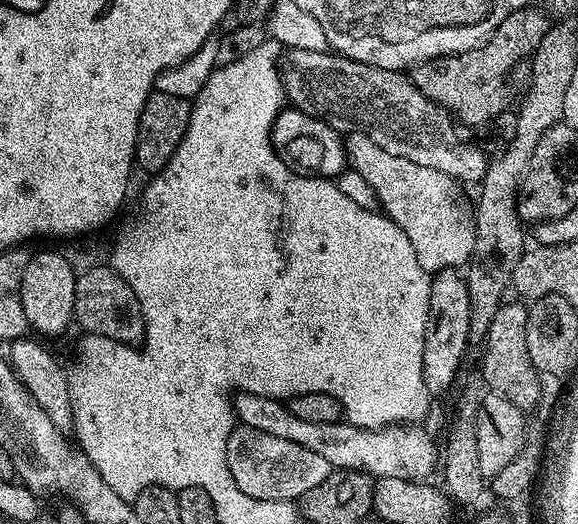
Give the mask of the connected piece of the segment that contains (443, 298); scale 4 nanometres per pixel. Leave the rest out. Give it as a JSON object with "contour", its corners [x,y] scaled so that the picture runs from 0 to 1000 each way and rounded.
{"contour":[[[761,513],[760,519],[747,523],[742,546],[746,563],[739,632],[732,647],[732,723],[739,731],[744,752],[756,754],[773,748],[782,739],[784,725],[798,704],[804,664],[813,664],[815,578],[808,540],[791,513]]]}

